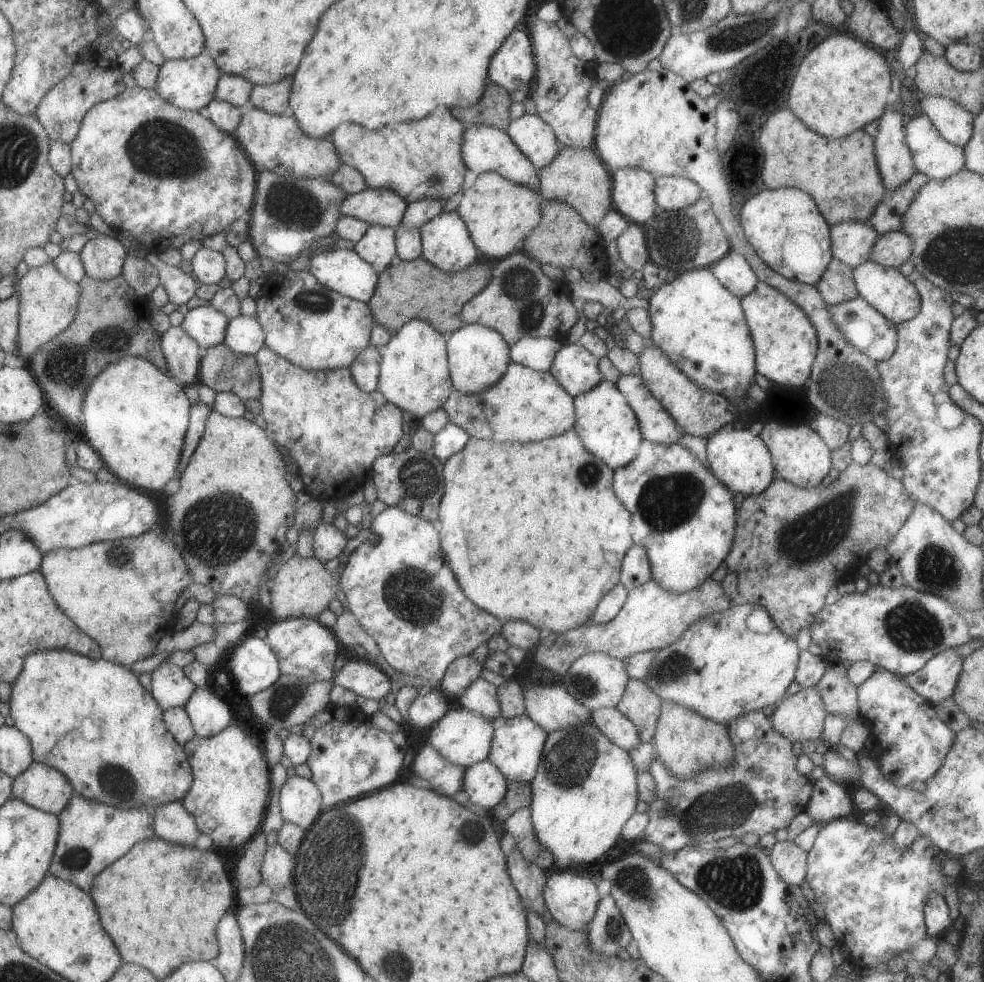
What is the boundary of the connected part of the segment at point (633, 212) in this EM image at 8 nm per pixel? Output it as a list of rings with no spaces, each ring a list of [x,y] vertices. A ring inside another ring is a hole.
[[[626,167],[611,173],[614,209],[630,222],[645,226],[658,212],[655,176],[642,169]]]

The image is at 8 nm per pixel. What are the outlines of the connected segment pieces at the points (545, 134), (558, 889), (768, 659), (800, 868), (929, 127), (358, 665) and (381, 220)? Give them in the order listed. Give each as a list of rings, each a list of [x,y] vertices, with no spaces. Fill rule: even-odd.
[[[527,112],[520,118],[512,119],[509,122],[507,133],[510,135],[512,142],[518,145],[518,148],[538,170],[548,166],[563,148],[563,145],[556,138],[555,130],[537,114],[531,115]]]
[[[554,868],[552,872],[548,873],[548,880],[543,890],[546,908],[552,914],[553,920],[559,922],[562,926],[571,931],[586,931],[591,925],[598,903],[601,901],[596,887],[596,884],[588,877],[574,874],[574,872],[570,872],[570,869]]]
[[[738,600],[730,608],[706,615],[691,624],[683,637],[663,649],[658,649],[643,681],[662,701],[681,704],[701,714],[704,718],[728,726],[735,718],[776,706],[786,694],[788,686],[799,675],[798,643],[786,636],[777,626],[770,613],[760,605]]]
[[[786,840],[776,842],[768,850],[771,863],[781,879],[786,884],[800,887],[806,880],[807,852],[802,850],[794,841]]]
[[[926,115],[912,118],[905,133],[918,173],[944,180],[965,168],[963,147],[948,142]]]
[[[364,658],[345,662],[332,681],[357,695],[379,702],[385,700],[392,688],[391,678],[382,672],[381,667]]]
[[[370,187],[348,195],[341,204],[342,217],[354,217],[369,225],[397,228],[406,212],[407,202],[394,191]]]

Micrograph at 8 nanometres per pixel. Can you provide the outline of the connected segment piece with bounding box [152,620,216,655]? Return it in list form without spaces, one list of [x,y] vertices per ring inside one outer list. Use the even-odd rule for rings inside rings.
[[[194,620],[194,622],[192,622],[188,628],[182,630],[182,632],[173,632],[162,637],[152,655],[160,654],[163,651],[168,653],[173,653],[174,651],[191,651],[203,643],[214,642],[215,638],[215,626],[202,624]]]

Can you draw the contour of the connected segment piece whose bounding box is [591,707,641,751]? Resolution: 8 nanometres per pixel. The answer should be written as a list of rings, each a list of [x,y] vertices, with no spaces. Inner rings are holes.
[[[604,707],[591,712],[592,723],[616,746],[629,751],[641,740],[637,726],[630,722],[618,707]]]

